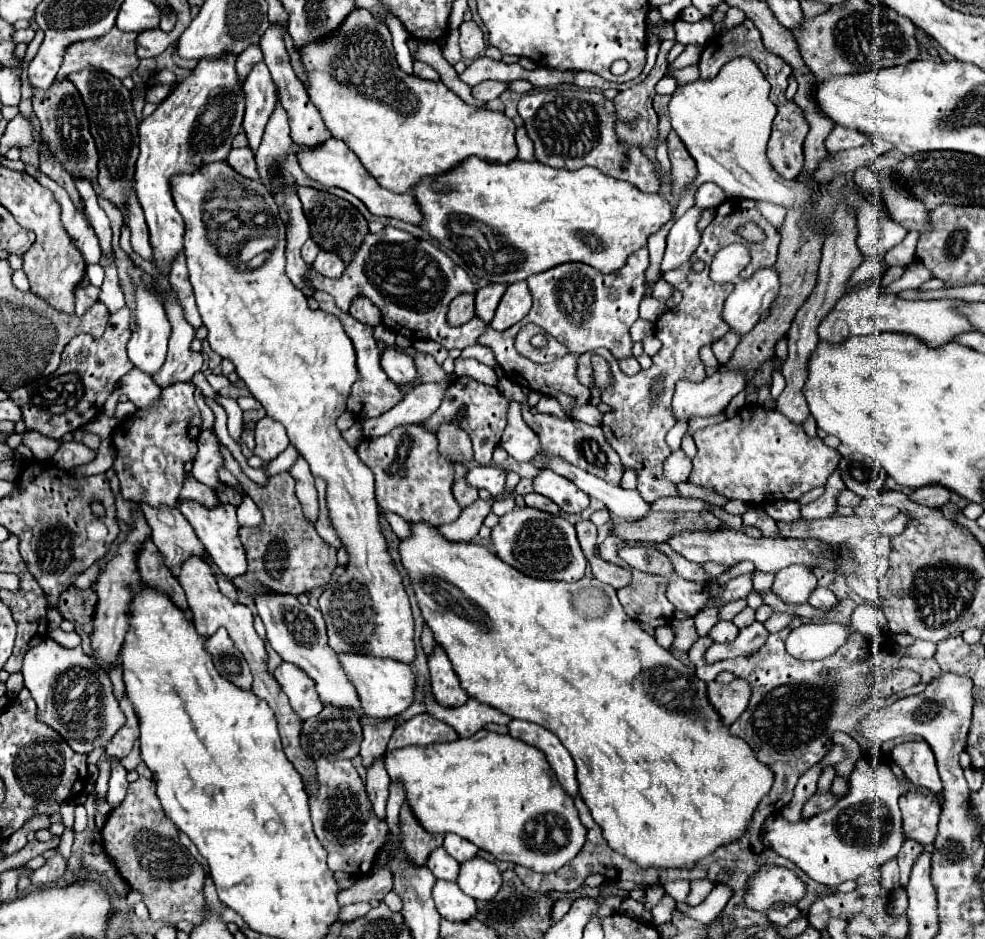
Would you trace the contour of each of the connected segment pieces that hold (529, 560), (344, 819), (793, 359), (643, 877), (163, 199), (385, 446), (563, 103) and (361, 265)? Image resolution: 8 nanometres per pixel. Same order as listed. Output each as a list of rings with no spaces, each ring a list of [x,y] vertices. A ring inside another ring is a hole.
[[[532,507],[514,509],[502,515],[498,525],[492,527],[490,539],[496,555],[504,563],[508,563],[510,567],[518,569],[528,577],[572,583],[584,575],[586,557],[578,545],[574,525],[560,515],[552,515]]]
[[[318,759],[314,761],[314,765],[318,773],[318,777],[314,777],[314,785],[318,785],[318,793],[308,793],[310,813],[312,813],[314,833],[322,843],[322,847],[328,851],[328,867],[332,871],[360,875],[364,863],[364,875],[366,875],[374,867],[376,857],[386,843],[386,835],[388,835],[386,821],[374,817],[368,791],[352,761],[344,759],[330,763],[326,759]]]
[[[840,207],[834,213],[832,221],[834,221],[834,233],[826,237],[824,247],[822,247],[822,261],[820,261],[820,269],[818,269],[816,289],[806,299],[806,303],[798,309],[798,313],[792,321],[792,327],[788,331],[788,357],[782,365],[782,375],[786,379],[786,389],[776,401],[776,409],[780,413],[784,413],[790,421],[800,423],[800,425],[804,425],[806,419],[810,417],[810,409],[806,405],[802,387],[804,387],[804,381],[806,381],[806,375],[808,375],[806,373],[806,361],[818,345],[816,327],[822,321],[822,317],[834,307],[834,303],[846,293],[846,287],[848,287],[848,281],[850,281],[854,269],[864,261],[864,255],[856,247],[856,217],[852,213],[846,213],[844,207]]]
[[[576,797],[576,809],[578,809],[578,813],[580,813],[582,823],[584,823],[586,829],[588,829],[586,843],[584,843],[582,851],[578,853],[578,857],[574,857],[570,863],[566,863],[560,871],[556,871],[556,873],[548,873],[548,875],[534,873],[534,871],[530,871],[530,869],[526,869],[526,867],[520,867],[520,865],[514,867],[514,871],[518,873],[518,877],[522,879],[522,883],[524,883],[526,887],[530,887],[532,891],[548,891],[548,889],[578,889],[578,887],[584,883],[584,879],[586,879],[588,875],[592,875],[592,873],[602,873],[602,875],[608,877],[608,879],[620,879],[620,877],[622,877],[622,881],[634,881],[634,883],[640,883],[640,885],[650,885],[650,887],[654,887],[654,885],[662,885],[662,883],[666,883],[666,881],[670,881],[670,879],[672,879],[672,881],[674,881],[674,879],[688,879],[688,881],[692,881],[692,879],[700,879],[700,875],[696,875],[696,867],[694,867],[692,871],[676,871],[676,869],[672,869],[672,871],[646,869],[646,871],[644,871],[644,869],[640,869],[638,865],[630,863],[626,857],[618,855],[616,851],[612,851],[612,849],[608,847],[606,839],[602,839],[602,829],[594,823],[594,819],[592,819],[592,815],[590,815],[590,809],[586,807],[586,803],[584,803],[580,797]]]
[[[226,51],[218,57],[198,61],[188,77],[178,81],[156,111],[140,123],[140,157],[136,161],[134,189],[150,229],[154,261],[164,271],[170,269],[170,263],[180,253],[184,235],[182,215],[174,209],[170,195],[170,179],[174,175],[196,173],[202,165],[224,161],[234,137],[242,131],[246,93],[242,89],[244,81],[236,71],[236,59],[236,53]]]
[[[400,425],[384,437],[366,439],[356,449],[376,477],[376,499],[384,511],[398,513],[408,523],[442,525],[460,515],[460,507],[452,497],[454,463],[438,453],[436,435],[420,425]]]
[[[542,89],[534,91],[530,97],[532,99],[520,99],[518,113],[524,119],[524,127],[534,143],[538,161],[568,171],[590,165],[600,169],[604,175],[632,183],[640,191],[658,191],[660,179],[640,149],[630,149],[628,159],[624,159],[624,149],[614,135],[614,107],[602,93],[582,89]]]
[[[386,227],[382,233],[370,233],[340,279],[328,279],[310,271],[310,287],[326,291],[342,311],[348,311],[348,305],[356,295],[368,297],[380,309],[384,325],[394,333],[408,335],[412,341],[432,339],[446,349],[464,349],[476,345],[478,337],[488,329],[478,317],[460,327],[448,325],[446,313],[450,299],[460,293],[474,293],[468,273],[432,243],[394,227]]]

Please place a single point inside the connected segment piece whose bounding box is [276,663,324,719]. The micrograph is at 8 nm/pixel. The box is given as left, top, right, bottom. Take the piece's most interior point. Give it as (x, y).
(300, 690)

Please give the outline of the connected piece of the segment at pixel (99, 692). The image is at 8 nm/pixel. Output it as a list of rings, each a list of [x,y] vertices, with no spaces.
[[[44,639],[24,655],[22,675],[24,675],[24,687],[32,693],[32,699],[38,705],[38,719],[56,729],[76,753],[90,753],[94,747],[108,743],[112,735],[124,725],[124,715],[112,693],[108,673],[92,657],[84,655],[82,647],[66,649],[52,639]]]

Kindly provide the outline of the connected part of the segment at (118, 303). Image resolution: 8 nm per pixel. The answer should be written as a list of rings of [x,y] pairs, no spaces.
[[[104,257],[100,259],[100,265],[106,273],[102,293],[100,293],[100,301],[108,307],[110,313],[116,313],[120,307],[124,307],[124,293],[118,287],[118,273],[116,273],[116,267],[110,267],[108,259],[104,259]]]

